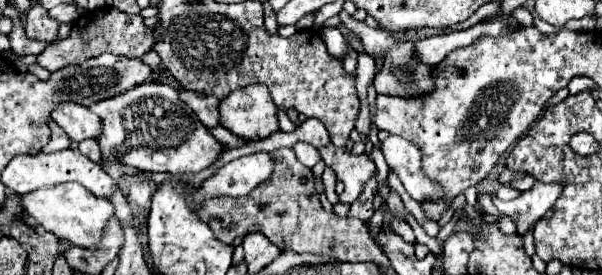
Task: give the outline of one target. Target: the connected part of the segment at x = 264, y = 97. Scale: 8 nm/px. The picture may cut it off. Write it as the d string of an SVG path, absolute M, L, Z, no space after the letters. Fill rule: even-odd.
M252 84L228 94L220 104L220 126L246 140L262 140L280 130L276 104L264 84Z

